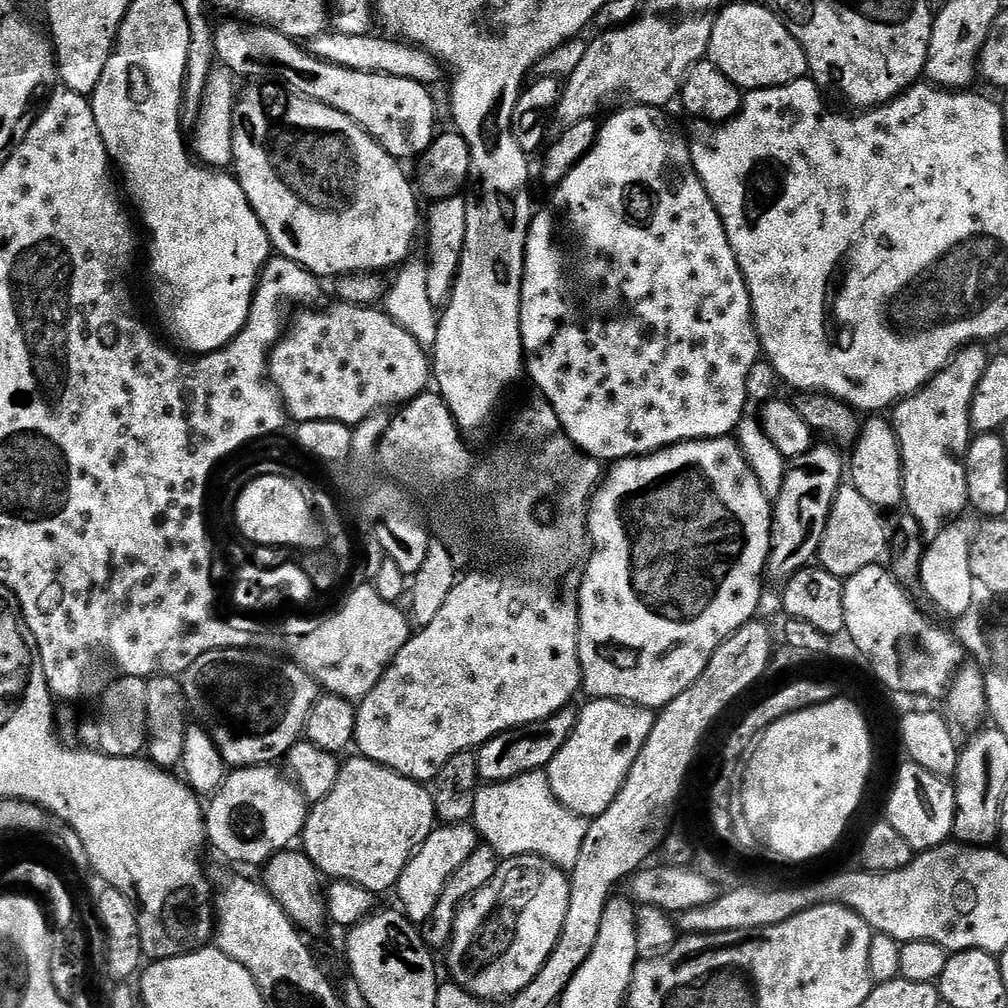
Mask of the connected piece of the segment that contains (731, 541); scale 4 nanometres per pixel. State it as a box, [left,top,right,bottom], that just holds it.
[578,436,774,710]

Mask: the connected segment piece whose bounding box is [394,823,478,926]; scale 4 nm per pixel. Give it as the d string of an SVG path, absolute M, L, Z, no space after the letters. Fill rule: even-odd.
M471 823L450 824L433 828L426 842L416 849L394 889L394 895L400 899L399 907L413 924L419 926L430 918L430 910L434 910L434 902L438 902L450 874L454 874L470 854L474 854L477 843L478 833Z

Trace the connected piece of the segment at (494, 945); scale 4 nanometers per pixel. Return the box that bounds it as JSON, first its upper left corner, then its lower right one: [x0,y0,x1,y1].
[446,856,570,1002]

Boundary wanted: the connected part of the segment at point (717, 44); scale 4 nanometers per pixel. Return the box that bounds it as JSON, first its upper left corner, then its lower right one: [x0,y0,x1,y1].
[707,4,809,90]

